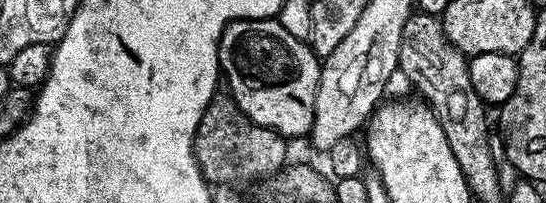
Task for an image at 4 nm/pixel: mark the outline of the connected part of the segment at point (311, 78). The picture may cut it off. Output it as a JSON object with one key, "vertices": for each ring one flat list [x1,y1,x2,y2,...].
{"vertices":[[242,19,239,21,231,21,226,25,221,33,221,42,217,48,217,64,220,72,223,74,223,81,227,86,228,92,233,98,233,102,238,105,243,111,243,115,247,115,247,119,251,119,255,124,262,125,268,129,273,129,281,137,292,139,292,137,305,137,308,134,309,128,313,126,313,116,315,115,315,95,319,87,319,79,321,78,322,62,319,60,316,53,304,40,295,38,291,35,291,31,287,31,280,25,277,19]]}

